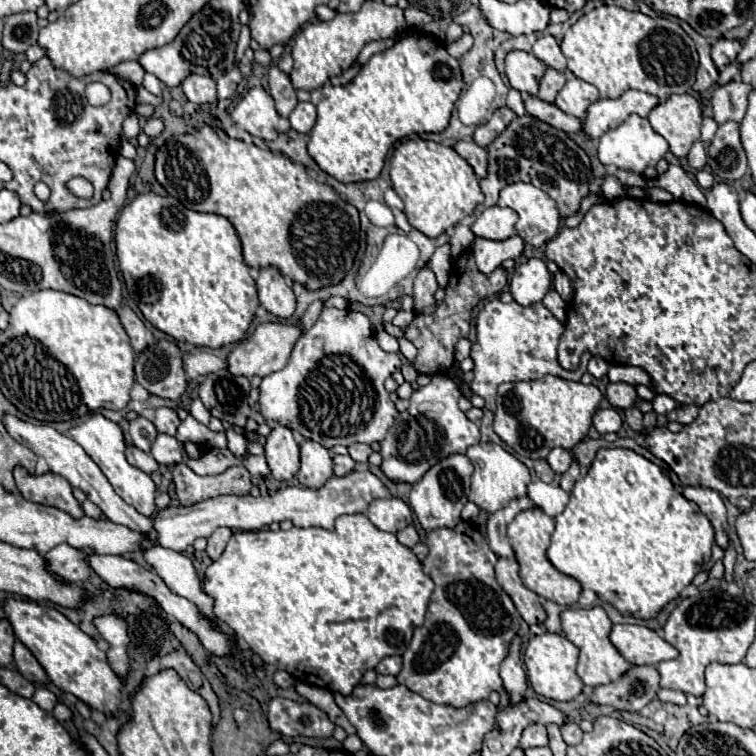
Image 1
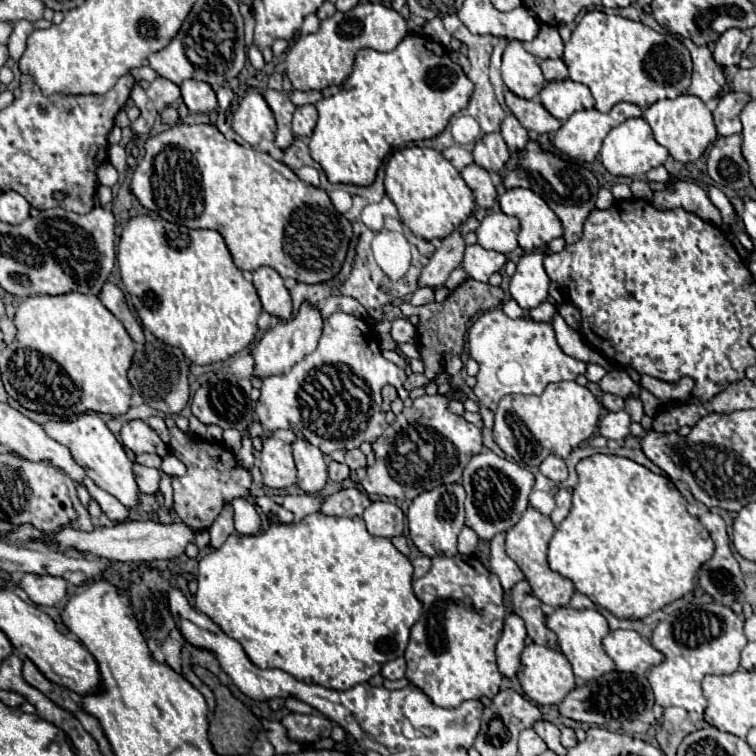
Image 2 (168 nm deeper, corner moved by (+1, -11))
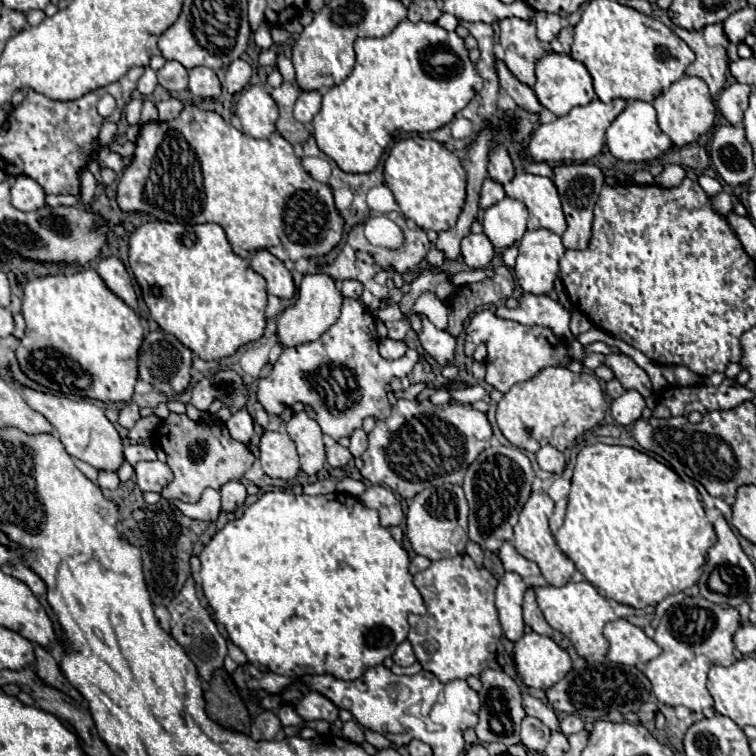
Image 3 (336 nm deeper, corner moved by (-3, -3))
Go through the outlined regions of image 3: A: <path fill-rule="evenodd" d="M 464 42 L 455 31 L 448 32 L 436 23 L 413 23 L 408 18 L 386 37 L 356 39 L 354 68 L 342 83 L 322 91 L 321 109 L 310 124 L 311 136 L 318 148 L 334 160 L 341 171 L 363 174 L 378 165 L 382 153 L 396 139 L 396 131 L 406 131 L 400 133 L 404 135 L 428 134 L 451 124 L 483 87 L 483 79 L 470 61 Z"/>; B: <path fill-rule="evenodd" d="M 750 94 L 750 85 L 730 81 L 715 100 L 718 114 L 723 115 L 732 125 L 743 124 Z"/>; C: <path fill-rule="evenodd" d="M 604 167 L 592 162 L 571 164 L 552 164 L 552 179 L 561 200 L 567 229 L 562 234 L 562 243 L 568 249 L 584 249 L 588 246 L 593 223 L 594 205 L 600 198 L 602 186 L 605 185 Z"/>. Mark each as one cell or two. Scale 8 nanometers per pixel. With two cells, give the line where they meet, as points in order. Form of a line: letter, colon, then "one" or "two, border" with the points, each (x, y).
A: one
B: one
C: one

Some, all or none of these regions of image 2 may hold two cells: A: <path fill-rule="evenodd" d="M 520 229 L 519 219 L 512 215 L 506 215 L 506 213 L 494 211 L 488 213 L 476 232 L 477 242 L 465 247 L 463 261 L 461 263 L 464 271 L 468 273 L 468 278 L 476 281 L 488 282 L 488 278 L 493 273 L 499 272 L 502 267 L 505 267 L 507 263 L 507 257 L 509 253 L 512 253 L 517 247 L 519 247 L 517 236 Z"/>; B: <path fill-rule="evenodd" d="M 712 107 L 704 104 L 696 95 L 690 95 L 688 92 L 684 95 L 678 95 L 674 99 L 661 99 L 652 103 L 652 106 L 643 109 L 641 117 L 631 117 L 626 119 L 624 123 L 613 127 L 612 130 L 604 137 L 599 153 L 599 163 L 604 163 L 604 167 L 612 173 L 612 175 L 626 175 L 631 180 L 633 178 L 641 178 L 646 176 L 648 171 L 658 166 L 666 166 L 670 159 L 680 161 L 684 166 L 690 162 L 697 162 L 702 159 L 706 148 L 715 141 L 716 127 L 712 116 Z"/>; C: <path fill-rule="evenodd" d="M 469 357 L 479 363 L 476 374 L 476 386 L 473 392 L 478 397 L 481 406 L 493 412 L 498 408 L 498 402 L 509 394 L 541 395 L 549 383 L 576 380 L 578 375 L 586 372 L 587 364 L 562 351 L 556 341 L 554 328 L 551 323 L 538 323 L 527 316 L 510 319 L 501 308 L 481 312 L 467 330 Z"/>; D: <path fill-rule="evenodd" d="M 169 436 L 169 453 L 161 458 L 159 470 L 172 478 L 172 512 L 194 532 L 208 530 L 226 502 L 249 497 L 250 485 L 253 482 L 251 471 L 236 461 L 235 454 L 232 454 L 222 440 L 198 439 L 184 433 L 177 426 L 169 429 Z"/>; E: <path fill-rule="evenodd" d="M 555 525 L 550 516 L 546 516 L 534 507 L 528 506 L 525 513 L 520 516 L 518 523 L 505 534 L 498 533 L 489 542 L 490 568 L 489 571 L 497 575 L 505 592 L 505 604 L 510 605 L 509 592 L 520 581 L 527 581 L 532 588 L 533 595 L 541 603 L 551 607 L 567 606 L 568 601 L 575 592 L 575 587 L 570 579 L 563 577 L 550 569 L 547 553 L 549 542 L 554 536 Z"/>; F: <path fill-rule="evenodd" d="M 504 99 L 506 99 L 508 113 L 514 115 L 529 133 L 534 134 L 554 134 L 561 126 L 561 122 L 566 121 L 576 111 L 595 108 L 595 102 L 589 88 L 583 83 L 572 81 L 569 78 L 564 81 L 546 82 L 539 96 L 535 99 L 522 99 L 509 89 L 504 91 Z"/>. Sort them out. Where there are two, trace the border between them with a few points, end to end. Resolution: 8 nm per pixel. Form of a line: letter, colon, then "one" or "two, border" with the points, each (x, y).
A: two, border (476, 242), (485, 248), (497, 250), (505, 256)
B: two, border (643, 116), (649, 124), (653, 137), (667, 150), (670, 158)
C: one
D: two, border (169, 453), (173, 454), (185, 466), (184, 474), (171, 477)
E: two, border (505, 534), (505, 553), (521, 570), (525, 579)
F: two, border (538, 97), (541, 104), (560, 122)

